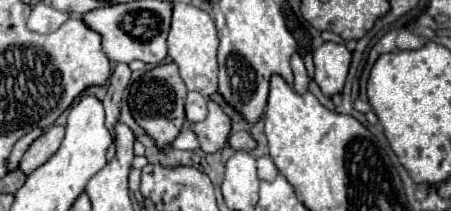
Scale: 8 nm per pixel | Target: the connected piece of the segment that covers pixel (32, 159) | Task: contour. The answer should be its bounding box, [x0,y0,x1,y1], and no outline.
[19,126,65,174]

